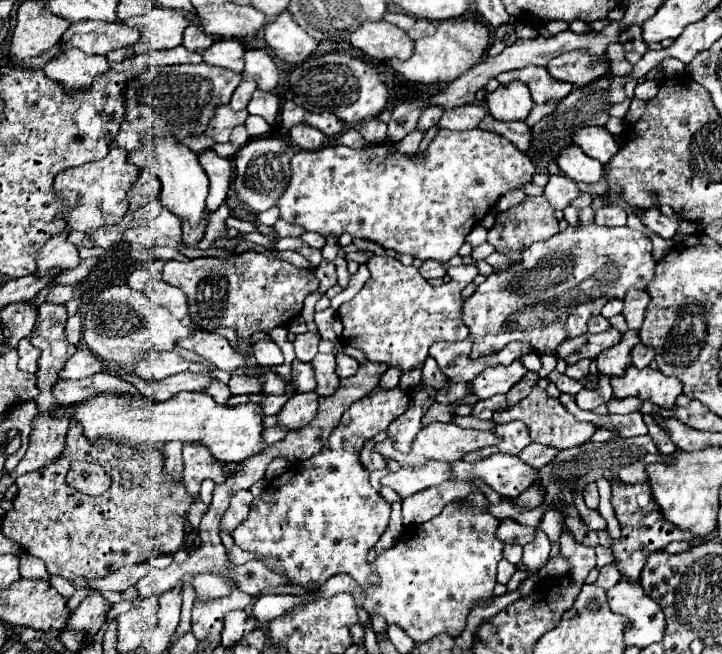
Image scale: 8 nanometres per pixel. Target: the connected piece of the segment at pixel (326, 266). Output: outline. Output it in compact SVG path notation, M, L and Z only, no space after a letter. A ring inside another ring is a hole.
M323 259L323 261L319 263L315 275L317 275L317 279L321 281L321 285L319 285L319 293L321 293L321 295L325 295L325 291L327 291L329 287L337 285L337 273L335 273L335 265L333 265L331 261L325 261L325 259Z

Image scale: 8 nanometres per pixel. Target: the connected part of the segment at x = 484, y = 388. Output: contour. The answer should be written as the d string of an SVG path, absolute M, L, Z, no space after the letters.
M515 359L511 365L503 367L503 365L497 365L489 371L483 371L477 379L471 381L473 385L473 393L479 397L479 399L489 399L497 393L507 393L513 385L517 385L523 375L527 373L527 369L523 367L521 359Z

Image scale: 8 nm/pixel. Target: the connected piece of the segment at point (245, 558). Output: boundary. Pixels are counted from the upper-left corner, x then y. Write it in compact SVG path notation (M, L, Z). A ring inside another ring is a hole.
M220 531L219 535L223 545L225 546L226 553L228 554L229 559L235 566L244 565L245 563L254 559L263 561L265 558L269 557L248 551L243 551L242 549L236 546L233 538L228 533Z

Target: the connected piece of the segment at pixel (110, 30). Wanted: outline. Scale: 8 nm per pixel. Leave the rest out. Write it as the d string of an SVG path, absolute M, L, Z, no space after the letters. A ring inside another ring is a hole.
M81 21L71 23L67 33L63 35L61 51L75 47L87 55L107 55L113 49L129 47L137 43L139 31L121 27L119 23L97 23L97 21Z

